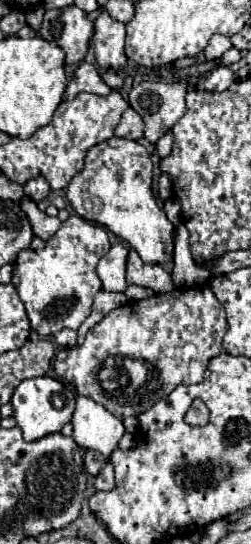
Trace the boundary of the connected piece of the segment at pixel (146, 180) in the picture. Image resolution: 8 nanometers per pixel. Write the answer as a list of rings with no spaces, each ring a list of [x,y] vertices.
[[[110,138],[88,150],[86,166],[66,188],[72,208],[84,218],[98,222],[120,236],[140,254],[144,264],[168,264],[174,258],[174,224],[156,204],[152,192],[152,160],[148,150],[126,138]]]

